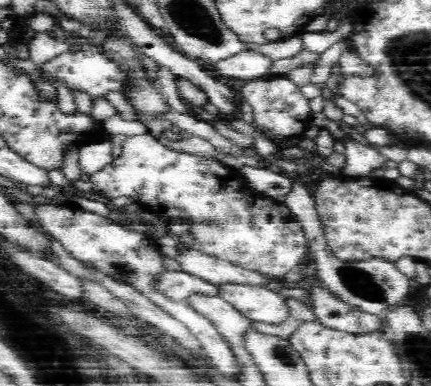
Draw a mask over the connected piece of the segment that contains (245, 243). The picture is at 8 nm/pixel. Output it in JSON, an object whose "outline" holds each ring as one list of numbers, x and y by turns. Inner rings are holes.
{"outline":[[150,133,126,136,122,152,118,157,112,158,112,162,106,164,102,170,91,174,89,180,94,186,95,193,104,201,127,196,132,197,132,200,139,203,144,211,154,216,163,218,193,216,197,223,190,232,194,237,190,245,194,248,220,258,227,258,250,271,269,273,280,281,297,266,298,260,308,248,302,227,296,223,294,215,285,203,274,202,266,195,258,194,254,189,248,188,239,178,238,170,224,168,204,157,175,151,166,142]]}

